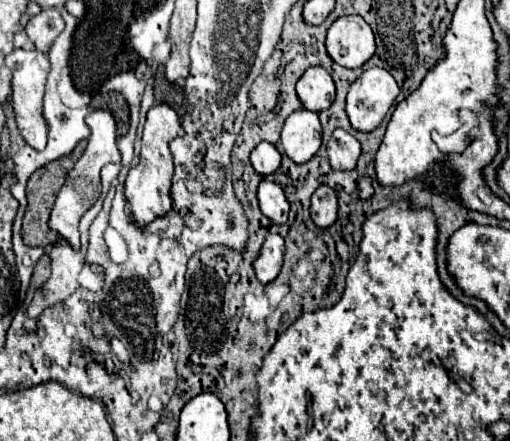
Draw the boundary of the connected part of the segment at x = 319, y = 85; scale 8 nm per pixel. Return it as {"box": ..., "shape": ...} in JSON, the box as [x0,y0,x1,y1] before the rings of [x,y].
{"box":[297,66,335,110],"shape":[[[321,66],[309,68],[297,82],[297,96],[307,110],[327,110],[335,98],[335,84],[331,74]]]}

